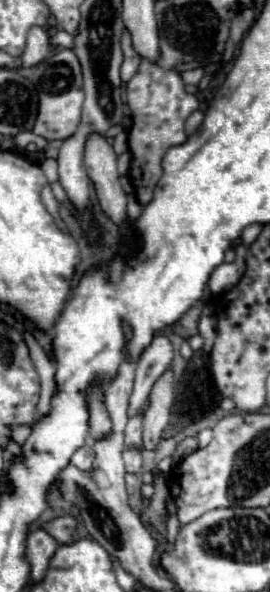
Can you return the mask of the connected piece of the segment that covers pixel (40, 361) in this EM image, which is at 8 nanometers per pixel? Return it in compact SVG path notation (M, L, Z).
M24 331L24 339L30 347L30 357L32 357L32 363L40 375L40 385L42 385L42 391L40 391L40 401L38 401L38 415L44 415L50 411L50 397L54 393L54 363L48 359L48 355L42 351L42 347L36 343L36 339Z

